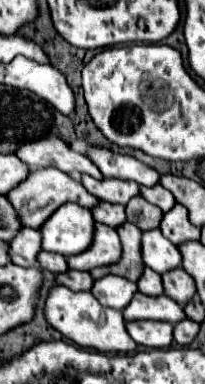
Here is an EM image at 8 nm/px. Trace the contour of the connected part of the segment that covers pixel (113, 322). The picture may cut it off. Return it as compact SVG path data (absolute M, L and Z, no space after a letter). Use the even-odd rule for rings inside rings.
M66 286L52 288L46 300L46 320L68 340L84 348L94 348L98 352L122 352L122 354L134 352L138 348L138 344L126 332L126 320L122 312L112 308L102 308L92 296L92 292L74 292Z

